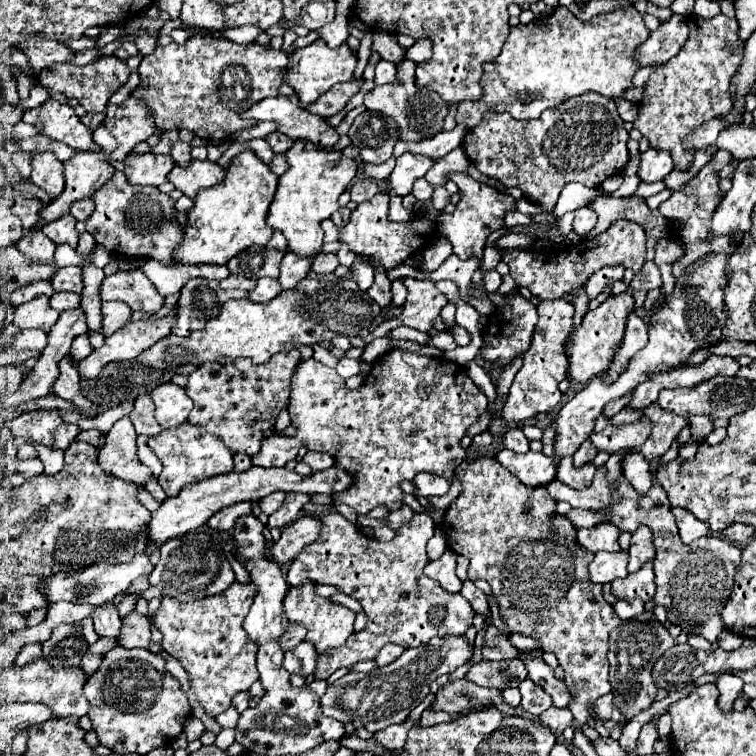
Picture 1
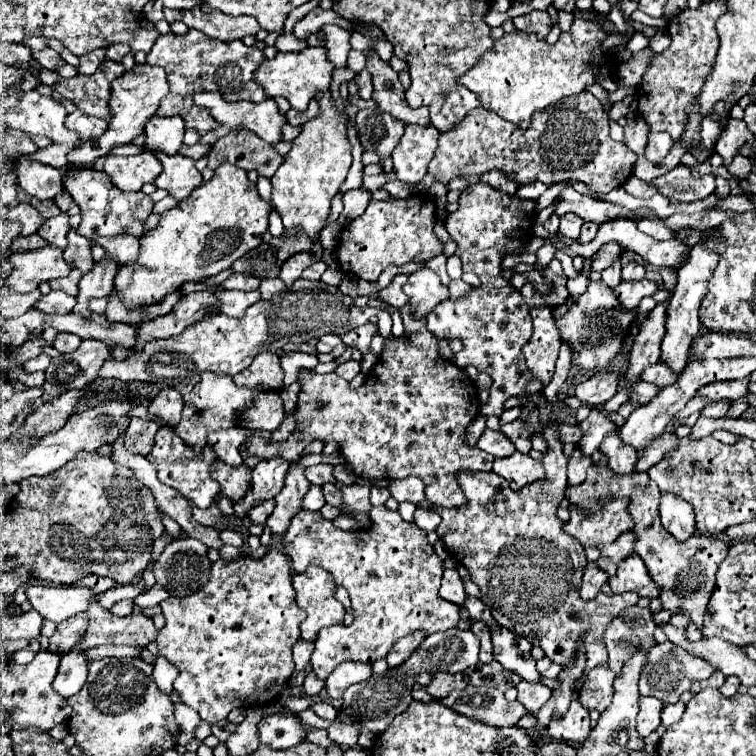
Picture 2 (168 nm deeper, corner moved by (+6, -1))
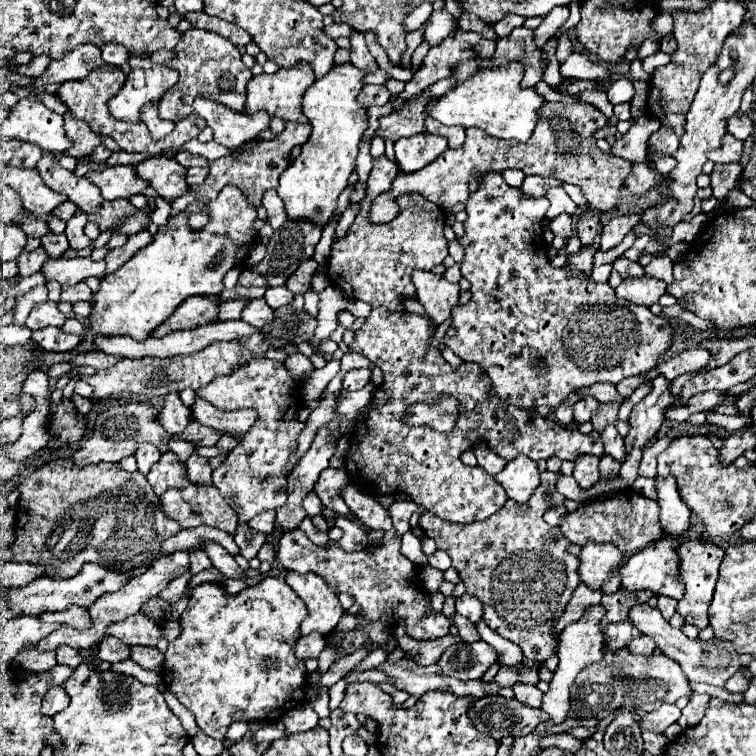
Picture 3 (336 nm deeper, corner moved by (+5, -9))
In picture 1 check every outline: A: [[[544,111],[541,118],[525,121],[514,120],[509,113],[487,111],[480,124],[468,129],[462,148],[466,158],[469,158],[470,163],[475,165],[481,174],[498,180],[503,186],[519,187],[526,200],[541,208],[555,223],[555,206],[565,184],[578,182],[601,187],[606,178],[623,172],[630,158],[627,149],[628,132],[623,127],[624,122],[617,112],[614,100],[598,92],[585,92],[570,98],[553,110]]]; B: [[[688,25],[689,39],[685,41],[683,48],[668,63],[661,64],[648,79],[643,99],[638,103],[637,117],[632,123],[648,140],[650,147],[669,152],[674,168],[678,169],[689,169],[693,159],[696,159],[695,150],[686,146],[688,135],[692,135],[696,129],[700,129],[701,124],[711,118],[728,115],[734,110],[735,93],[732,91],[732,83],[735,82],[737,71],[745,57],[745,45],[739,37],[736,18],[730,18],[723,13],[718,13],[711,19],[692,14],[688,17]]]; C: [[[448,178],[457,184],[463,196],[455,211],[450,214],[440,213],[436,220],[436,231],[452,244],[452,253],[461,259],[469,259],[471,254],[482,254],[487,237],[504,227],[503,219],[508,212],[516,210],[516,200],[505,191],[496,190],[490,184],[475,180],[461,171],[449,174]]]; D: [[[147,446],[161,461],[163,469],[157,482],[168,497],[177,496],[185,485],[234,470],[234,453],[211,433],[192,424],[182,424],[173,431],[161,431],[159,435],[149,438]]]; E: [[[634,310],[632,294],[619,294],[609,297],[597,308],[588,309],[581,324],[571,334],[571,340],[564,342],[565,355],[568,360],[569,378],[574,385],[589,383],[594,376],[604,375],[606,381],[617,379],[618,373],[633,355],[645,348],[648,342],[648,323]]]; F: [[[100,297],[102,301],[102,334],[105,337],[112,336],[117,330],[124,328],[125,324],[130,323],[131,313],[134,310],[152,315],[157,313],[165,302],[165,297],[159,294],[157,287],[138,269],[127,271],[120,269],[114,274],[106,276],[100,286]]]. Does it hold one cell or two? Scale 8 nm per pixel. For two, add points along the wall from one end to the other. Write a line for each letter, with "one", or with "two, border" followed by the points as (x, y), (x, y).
A: one
B: one
C: one
D: one
E: two, border (632, 311), (626, 316), (622, 341), (613, 356), (612, 362), (603, 372), (604, 374)
F: two, border (102, 301), (124, 301), (133, 310)

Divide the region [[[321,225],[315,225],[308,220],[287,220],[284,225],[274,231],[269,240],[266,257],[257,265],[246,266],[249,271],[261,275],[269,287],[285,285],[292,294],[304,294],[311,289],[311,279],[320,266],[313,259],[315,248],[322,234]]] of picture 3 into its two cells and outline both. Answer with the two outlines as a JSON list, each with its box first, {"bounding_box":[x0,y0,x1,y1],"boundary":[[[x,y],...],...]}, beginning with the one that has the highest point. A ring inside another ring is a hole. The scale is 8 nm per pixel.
[{"bounding_box":[246,220,322,287],"boundary":[[[287,220],[284,225],[274,231],[274,235],[269,240],[269,247],[266,257],[257,265],[246,266],[249,271],[261,275],[269,287],[285,285],[288,277],[296,272],[296,268],[307,259],[313,258],[317,243],[322,234],[321,225],[315,225],[308,220]]]},{"bounding_box":[285,258,320,294],"boundary":[[[313,258],[307,259],[296,268],[296,272],[292,273],[285,286],[292,294],[304,294],[308,289],[311,289],[311,279],[315,271],[320,268],[317,261]]]}]

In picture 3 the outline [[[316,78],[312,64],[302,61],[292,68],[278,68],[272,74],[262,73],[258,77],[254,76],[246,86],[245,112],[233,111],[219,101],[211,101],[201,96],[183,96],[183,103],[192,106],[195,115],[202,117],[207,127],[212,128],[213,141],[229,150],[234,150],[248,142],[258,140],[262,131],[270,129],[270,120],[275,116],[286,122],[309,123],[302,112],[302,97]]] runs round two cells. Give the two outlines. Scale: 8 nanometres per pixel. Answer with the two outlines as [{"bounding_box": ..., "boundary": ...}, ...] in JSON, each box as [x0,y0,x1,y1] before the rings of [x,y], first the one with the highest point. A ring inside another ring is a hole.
[{"bounding_box":[245,61,316,123],"boundary":[[[300,61],[292,68],[278,68],[272,74],[254,76],[246,86],[245,113],[268,112],[271,118],[278,116],[286,122],[309,123],[302,112],[302,97],[308,87],[316,81],[312,64]]]},{"bounding_box":[183,96,270,150],"boundary":[[[183,96],[183,103],[195,110],[195,115],[211,127],[213,141],[229,150],[239,149],[248,142],[258,140],[260,133],[270,129],[268,112],[245,113],[233,111],[219,101],[201,96]]]}]

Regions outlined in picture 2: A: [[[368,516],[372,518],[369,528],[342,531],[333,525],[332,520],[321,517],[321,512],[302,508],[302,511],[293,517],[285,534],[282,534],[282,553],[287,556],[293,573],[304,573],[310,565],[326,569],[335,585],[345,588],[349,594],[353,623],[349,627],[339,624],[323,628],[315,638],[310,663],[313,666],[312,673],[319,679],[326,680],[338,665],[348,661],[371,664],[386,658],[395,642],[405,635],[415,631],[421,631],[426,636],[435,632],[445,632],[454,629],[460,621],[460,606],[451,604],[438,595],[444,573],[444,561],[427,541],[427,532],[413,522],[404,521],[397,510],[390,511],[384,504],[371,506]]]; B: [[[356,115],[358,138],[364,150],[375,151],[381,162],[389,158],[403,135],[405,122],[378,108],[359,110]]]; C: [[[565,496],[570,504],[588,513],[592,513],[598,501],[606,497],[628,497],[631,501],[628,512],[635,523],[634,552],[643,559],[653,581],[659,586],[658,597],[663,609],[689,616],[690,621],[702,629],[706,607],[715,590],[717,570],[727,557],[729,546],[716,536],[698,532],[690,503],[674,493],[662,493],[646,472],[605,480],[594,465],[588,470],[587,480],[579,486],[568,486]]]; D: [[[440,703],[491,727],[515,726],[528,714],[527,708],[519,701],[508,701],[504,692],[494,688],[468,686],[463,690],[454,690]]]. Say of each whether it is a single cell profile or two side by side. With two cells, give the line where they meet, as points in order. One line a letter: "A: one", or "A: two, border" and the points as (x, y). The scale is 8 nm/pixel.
A: one
B: one
C: two, border (662, 493), (658, 505), (662, 526), (680, 541), (698, 533)
D: one

